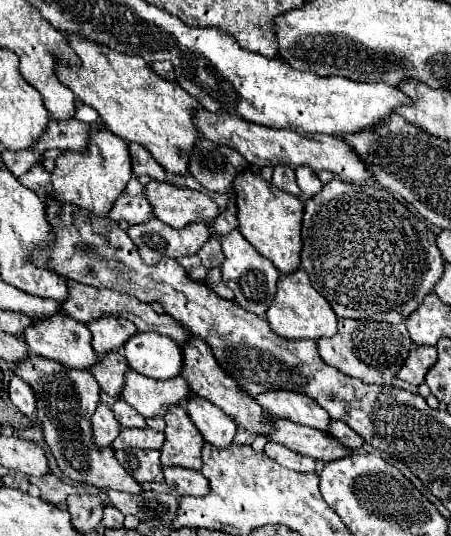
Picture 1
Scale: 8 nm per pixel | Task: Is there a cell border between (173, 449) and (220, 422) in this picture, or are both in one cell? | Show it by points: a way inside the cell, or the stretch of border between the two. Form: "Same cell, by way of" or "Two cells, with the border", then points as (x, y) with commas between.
Two cells, with the border (184, 404), (190, 419), (192, 419), (198, 431), (204, 436), (205, 442)

